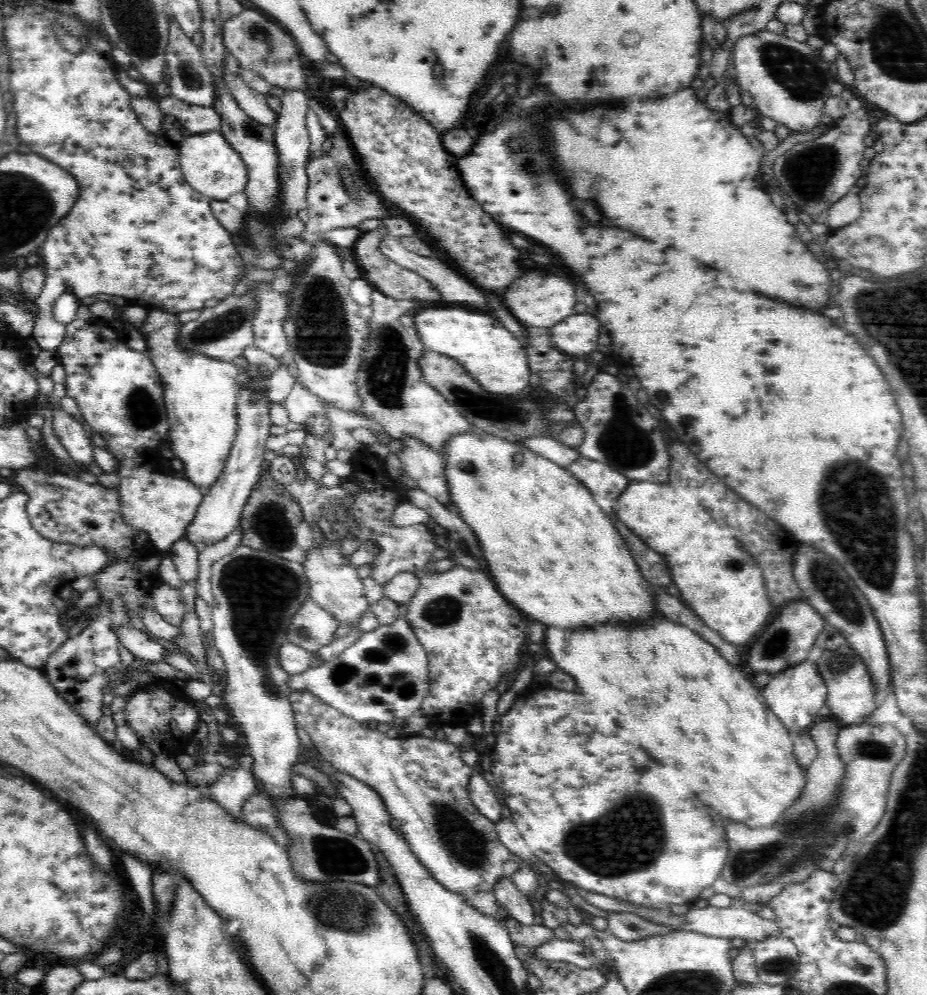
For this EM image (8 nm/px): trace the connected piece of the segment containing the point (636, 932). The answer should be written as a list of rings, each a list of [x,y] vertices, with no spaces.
[[[608,911],[607,920],[606,930],[615,934],[617,938],[624,939],[625,942],[634,942],[634,940],[648,938],[649,935],[656,933],[671,933],[673,930],[670,926],[652,923],[639,915],[636,916],[636,914]]]

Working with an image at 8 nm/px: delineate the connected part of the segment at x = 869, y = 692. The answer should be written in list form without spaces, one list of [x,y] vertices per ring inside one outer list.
[[[848,642],[841,644],[836,650],[825,650],[817,659],[816,667],[826,682],[825,703],[829,706],[830,712],[840,719],[842,725],[862,723],[876,708],[876,692],[872,685],[873,676],[863,658],[858,657],[858,653]]]

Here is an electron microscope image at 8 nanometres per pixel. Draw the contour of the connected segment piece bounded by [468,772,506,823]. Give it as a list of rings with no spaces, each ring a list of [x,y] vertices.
[[[474,772],[468,784],[474,806],[489,820],[500,821],[506,815],[503,803],[498,800],[495,790],[486,782],[482,774]]]

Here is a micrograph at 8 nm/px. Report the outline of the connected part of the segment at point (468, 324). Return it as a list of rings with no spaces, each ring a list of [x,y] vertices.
[[[426,308],[412,313],[414,330],[426,349],[446,354],[459,362],[487,393],[518,394],[528,390],[531,370],[527,353],[514,334],[496,318],[462,308]]]

